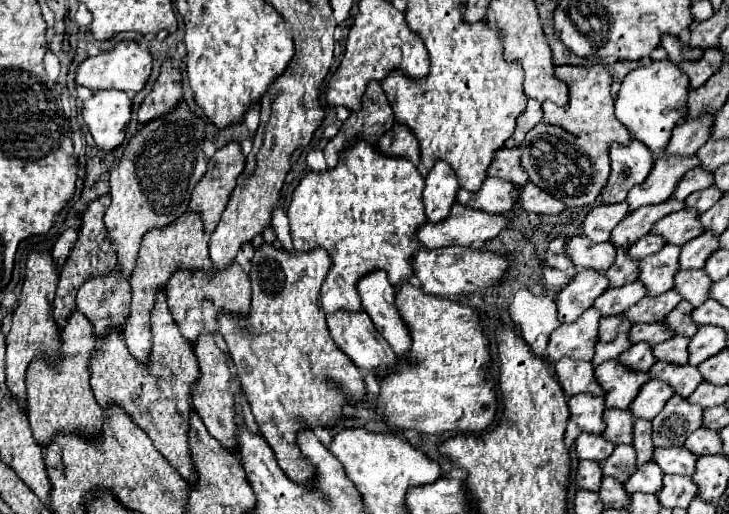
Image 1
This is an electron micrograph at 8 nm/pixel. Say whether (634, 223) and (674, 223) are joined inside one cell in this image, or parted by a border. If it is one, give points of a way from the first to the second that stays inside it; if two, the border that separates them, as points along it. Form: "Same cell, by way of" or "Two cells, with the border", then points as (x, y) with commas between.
Two cells, with the border (650, 233), (650, 231), (653, 229), (653, 226), (659, 220), (662, 220), (665, 216), (668, 216), (673, 212), (679, 212), (679, 210), (686, 209)

